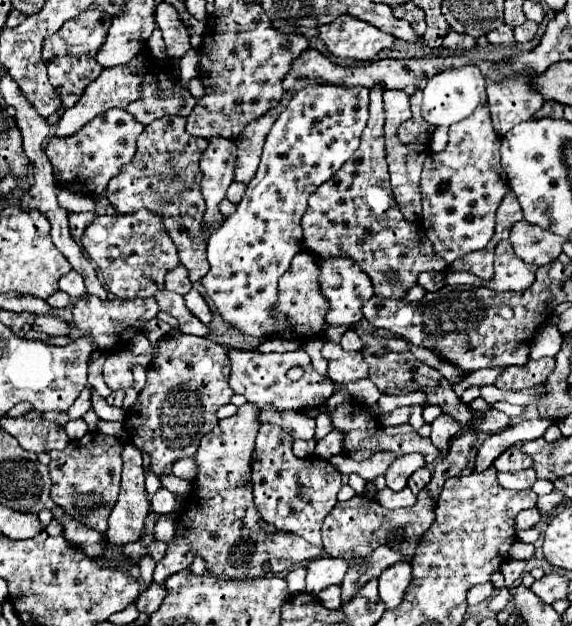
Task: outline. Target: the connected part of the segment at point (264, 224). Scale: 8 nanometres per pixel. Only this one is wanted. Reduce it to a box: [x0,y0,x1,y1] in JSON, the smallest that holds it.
[202,83,368,339]

